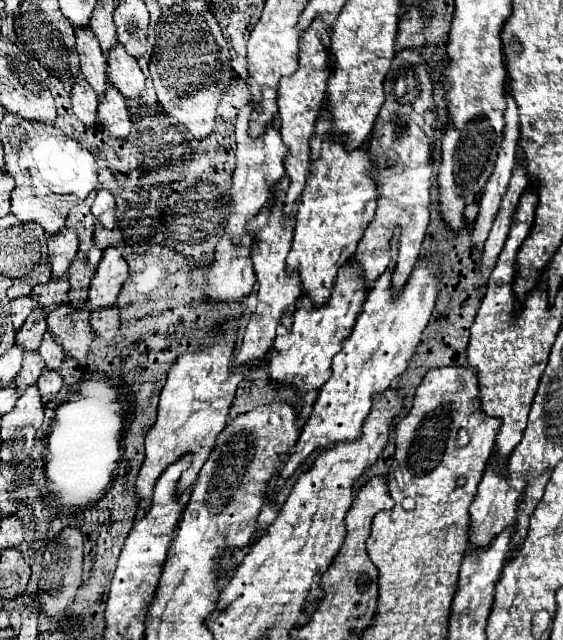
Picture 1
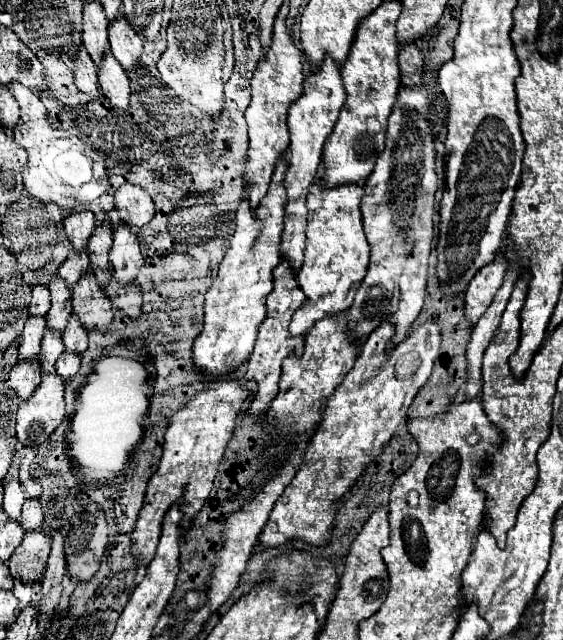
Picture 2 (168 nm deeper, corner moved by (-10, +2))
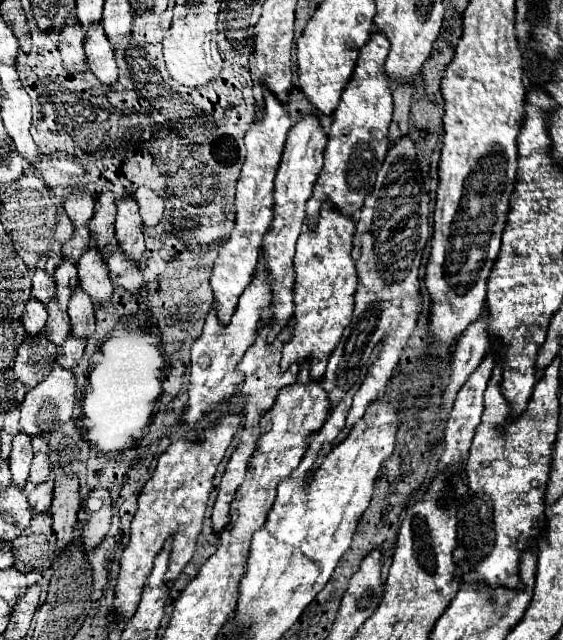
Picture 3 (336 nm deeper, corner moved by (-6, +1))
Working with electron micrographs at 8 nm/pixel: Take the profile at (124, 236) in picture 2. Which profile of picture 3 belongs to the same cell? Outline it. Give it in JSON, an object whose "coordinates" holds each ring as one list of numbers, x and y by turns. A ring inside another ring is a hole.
{"coordinates":[[129,194,119,200,117,204,117,222,115,222,115,234,119,240,119,246,123,252,139,260,145,252,145,240,143,240,143,220,139,214,139,206,135,198]]}

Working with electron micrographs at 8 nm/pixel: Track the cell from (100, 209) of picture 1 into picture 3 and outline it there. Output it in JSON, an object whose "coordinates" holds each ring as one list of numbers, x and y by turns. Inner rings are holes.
{"coordinates":[[139,188,135,192,135,200,139,202,141,208,141,218,145,226,157,226,163,218,165,202,159,194,155,194,151,188]]}

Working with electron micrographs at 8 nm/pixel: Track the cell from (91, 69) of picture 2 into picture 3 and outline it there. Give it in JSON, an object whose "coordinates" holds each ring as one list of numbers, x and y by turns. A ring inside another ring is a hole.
{"coordinates":[[80,25,63,28,59,35,58,48,69,72,77,72,85,66,84,33]]}

